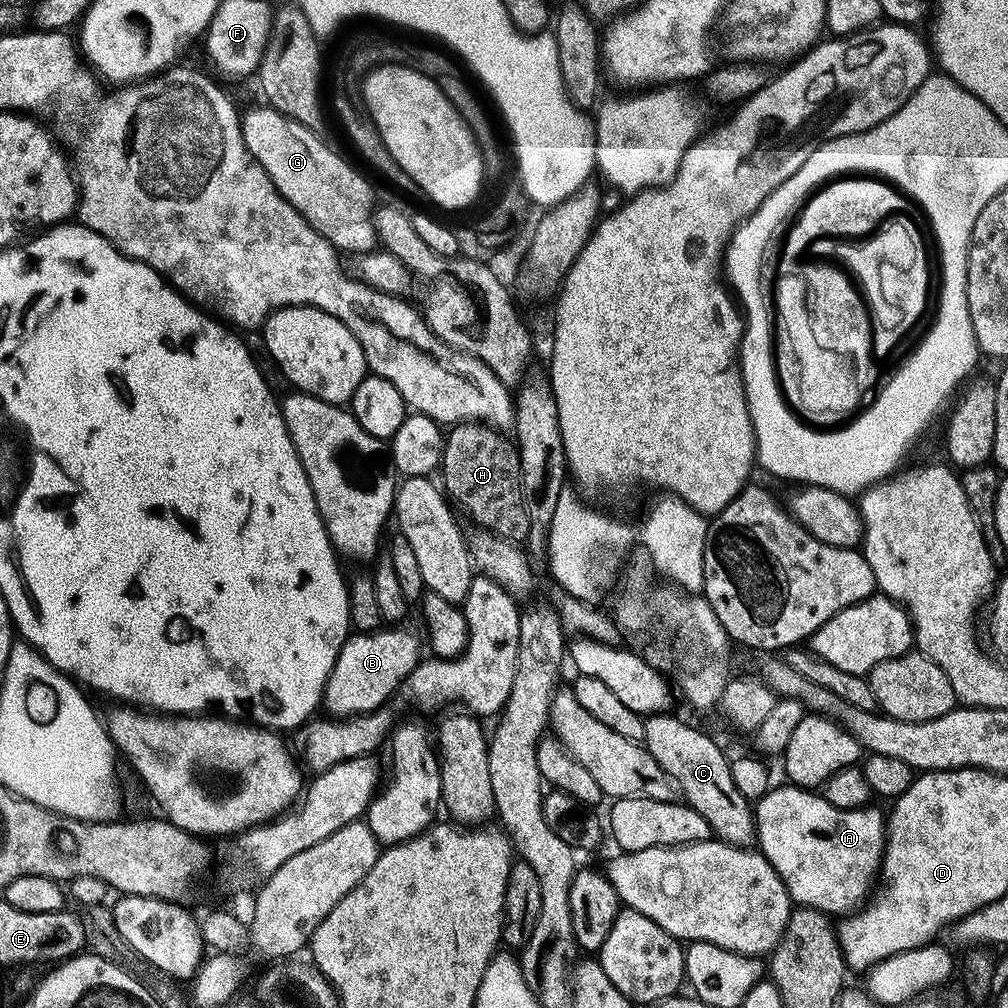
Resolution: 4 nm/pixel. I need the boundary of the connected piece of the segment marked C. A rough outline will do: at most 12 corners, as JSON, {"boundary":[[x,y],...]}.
{"boundary":[[673,714],[643,745],[725,844],[757,843],[729,757]]}

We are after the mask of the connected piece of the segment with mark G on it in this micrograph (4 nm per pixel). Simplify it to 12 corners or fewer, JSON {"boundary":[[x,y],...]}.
{"boundary":[[243,113],[276,192],[341,253],[377,247],[372,188],[311,128]]}

